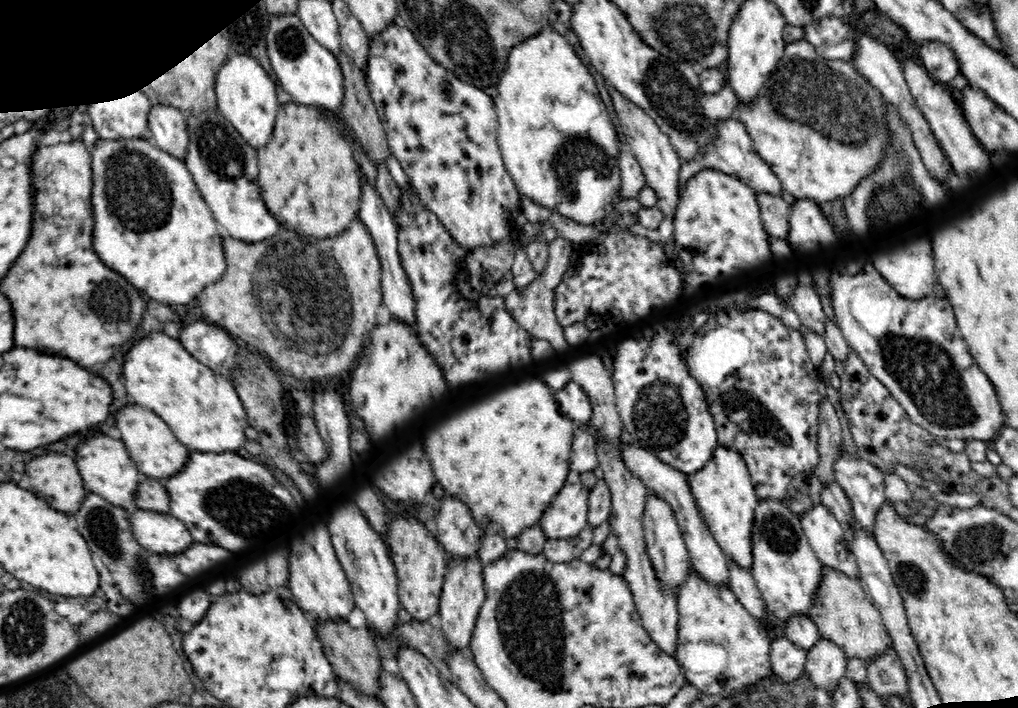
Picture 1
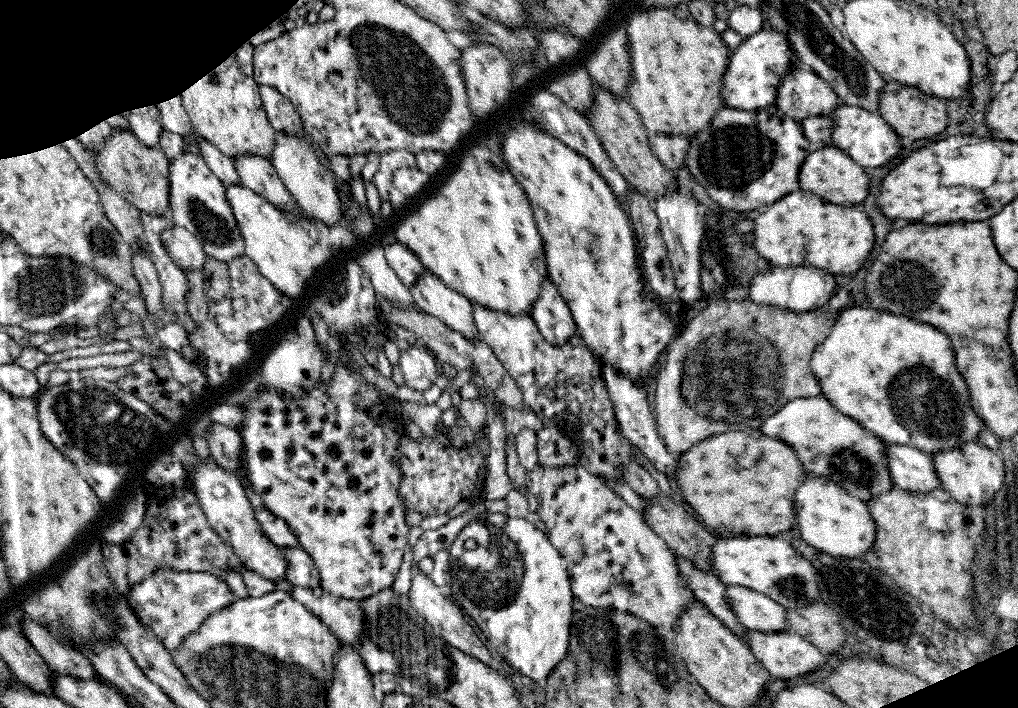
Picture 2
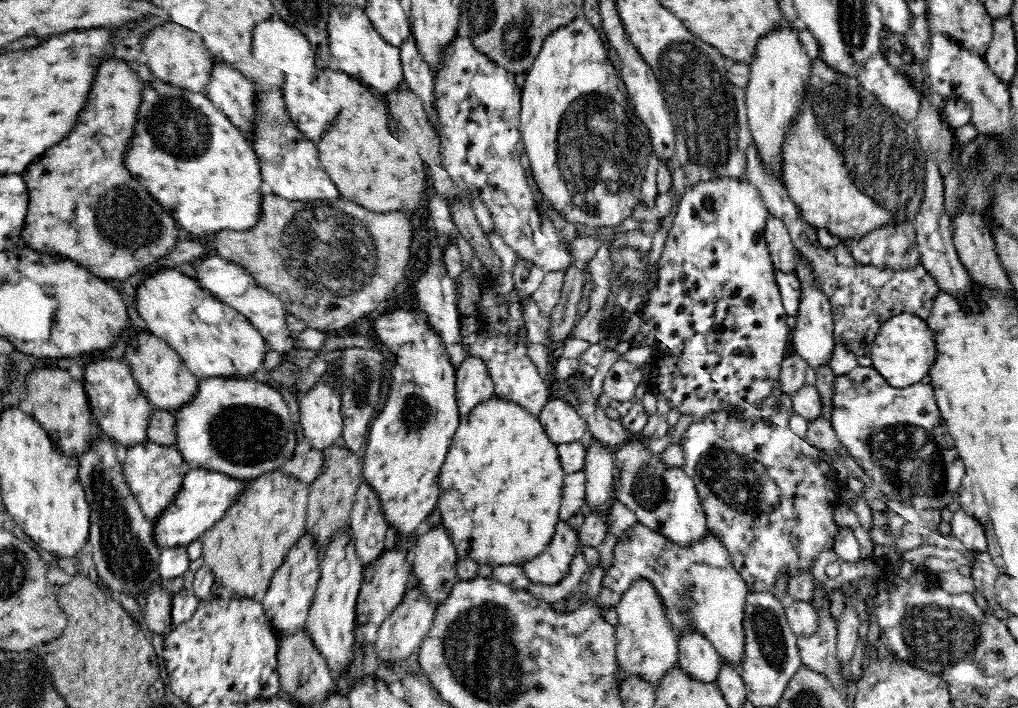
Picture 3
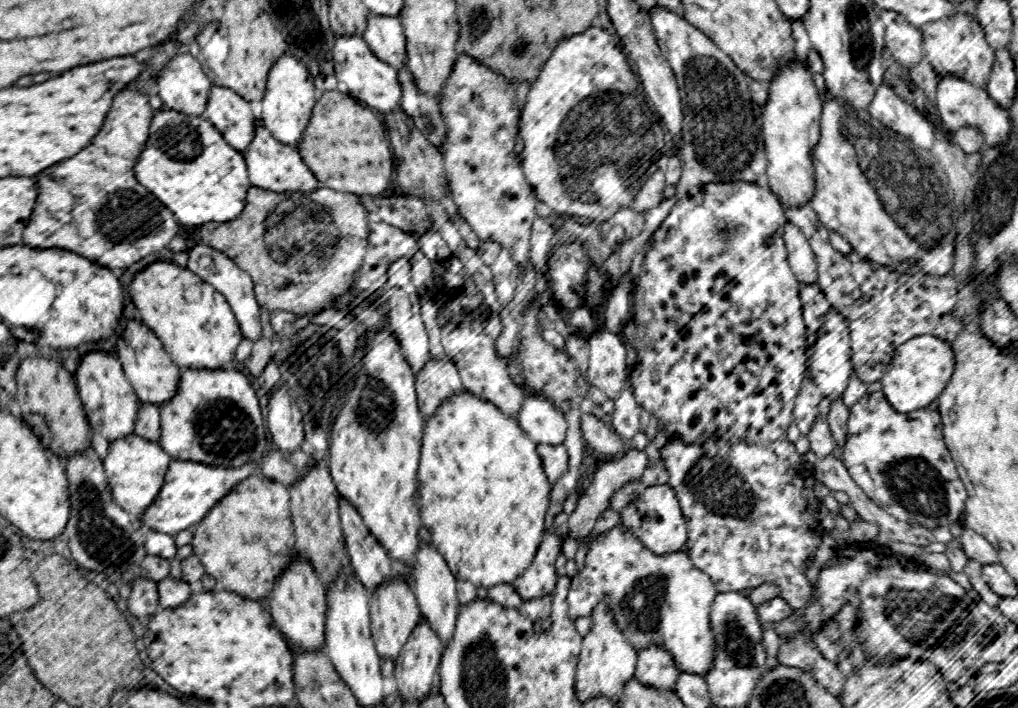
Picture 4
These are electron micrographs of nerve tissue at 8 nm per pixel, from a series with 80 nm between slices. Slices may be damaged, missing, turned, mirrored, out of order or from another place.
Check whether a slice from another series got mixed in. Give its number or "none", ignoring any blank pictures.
none

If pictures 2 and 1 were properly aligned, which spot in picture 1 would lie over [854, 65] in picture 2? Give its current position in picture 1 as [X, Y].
[104, 547]

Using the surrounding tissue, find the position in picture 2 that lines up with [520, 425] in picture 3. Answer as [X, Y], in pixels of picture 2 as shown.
[476, 272]

